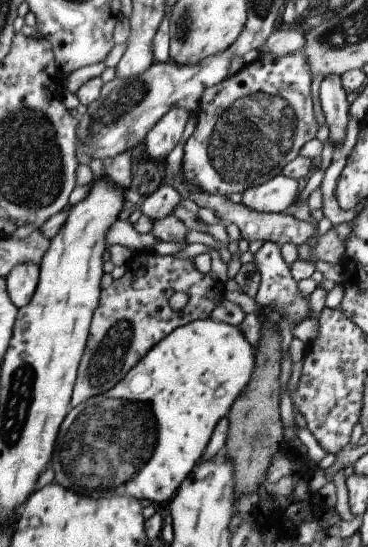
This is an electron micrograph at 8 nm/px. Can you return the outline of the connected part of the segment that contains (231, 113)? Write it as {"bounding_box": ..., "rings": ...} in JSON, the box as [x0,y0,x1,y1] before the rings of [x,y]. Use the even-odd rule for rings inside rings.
{"bounding_box":[180,50,319,197],"rings":[[[302,50],[280,58],[261,53],[238,72],[204,89],[202,102],[196,110],[196,125],[182,146],[180,172],[183,179],[208,194],[228,197],[280,175],[284,166],[300,154],[301,146],[314,139],[319,127],[312,113],[310,77]]]}

